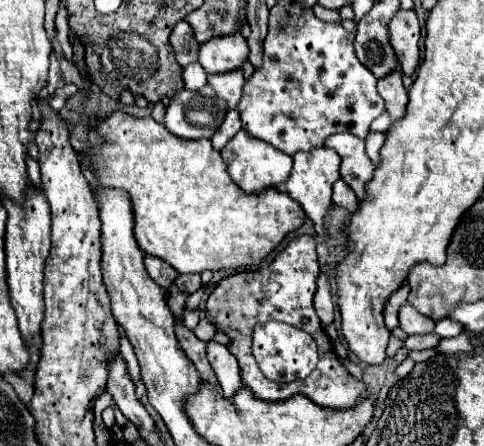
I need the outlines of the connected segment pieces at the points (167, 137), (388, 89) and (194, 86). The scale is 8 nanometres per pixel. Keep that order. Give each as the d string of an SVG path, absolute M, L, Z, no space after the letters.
M112 113L110 117L98 121L94 117L84 117L78 123L70 123L70 133L78 141L84 141L92 127L100 137L104 137L104 145L94 147L86 155L82 153L82 161L94 169L104 187L122 187L130 193L134 209L134 235L140 249L166 261L178 273L240 269L260 263L284 241L288 233L296 231L306 219L304 209L274 187L256 195L246 195L246 191L240 191L240 187L232 183L228 167L222 161L220 151L212 147L210 139L180 139L152 117L136 119L126 113Z
M400 69L392 71L392 75L386 75L384 79L378 81L378 93L386 101L386 111L390 113L392 121L398 121L400 117L404 117L408 95L402 85L402 71Z
M192 63L188 67L184 67L184 83L186 89L190 91L198 91L200 87L206 85L206 71L200 63Z

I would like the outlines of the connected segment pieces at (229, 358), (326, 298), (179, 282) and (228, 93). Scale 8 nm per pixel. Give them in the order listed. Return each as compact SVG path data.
M208 341L206 347L208 347L208 361L212 363L212 369L216 371L218 383L220 383L222 389L224 389L224 397L230 399L230 397L242 387L238 361L236 361L236 357L228 351L226 345L220 345L220 343L216 343L216 341Z
M324 274L317 279L317 291L314 295L314 309L322 325L330 325L334 320L334 305L331 296L331 285Z
M178 275L176 281L174 281L174 285L180 291L184 291L184 293L190 295L190 293L194 293L194 291L198 291L202 287L202 281L200 281L200 275Z
M228 71L224 75L208 75L208 85L216 91L218 97L226 99L230 109L234 109L242 97L244 75L242 71Z

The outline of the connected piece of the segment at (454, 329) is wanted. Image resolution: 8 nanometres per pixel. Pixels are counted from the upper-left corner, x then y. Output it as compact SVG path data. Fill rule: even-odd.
M442 319L442 321L438 321L436 323L436 329L434 329L434 333L438 333L440 337L456 337L456 335L460 335L464 331L464 327L460 327L454 319Z

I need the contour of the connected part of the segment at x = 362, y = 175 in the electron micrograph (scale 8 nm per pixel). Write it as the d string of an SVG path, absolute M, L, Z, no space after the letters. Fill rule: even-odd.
M336 133L326 139L326 147L334 149L342 157L342 179L354 189L358 199L364 199L364 185L372 179L376 169L364 151L364 141L350 133Z

